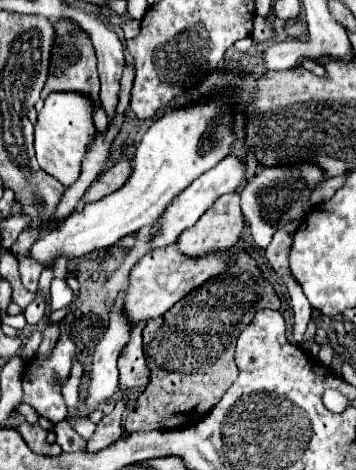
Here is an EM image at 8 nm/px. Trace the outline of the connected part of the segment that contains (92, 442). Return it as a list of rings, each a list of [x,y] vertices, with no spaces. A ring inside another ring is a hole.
[[[121,397],[115,405],[115,409],[105,415],[99,423],[97,423],[97,429],[93,433],[93,437],[87,441],[87,447],[85,451],[99,451],[111,443],[115,443],[119,437],[121,437],[121,417],[123,417],[123,411],[127,411],[127,397]]]

